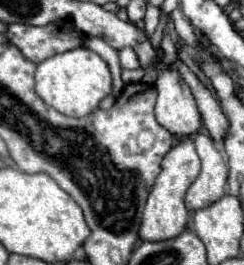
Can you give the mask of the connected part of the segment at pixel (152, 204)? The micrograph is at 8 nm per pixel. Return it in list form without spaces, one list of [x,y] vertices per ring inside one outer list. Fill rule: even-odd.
[[[181,139],[163,159],[161,163],[163,171],[157,177],[147,205],[143,209],[143,221],[139,227],[139,237],[145,239],[173,239],[173,235],[181,235],[181,231],[187,225],[189,219],[189,211],[185,207],[185,191],[189,189],[189,183],[193,183],[193,179],[197,179],[199,175],[199,157],[195,153],[195,145],[191,139]]]

